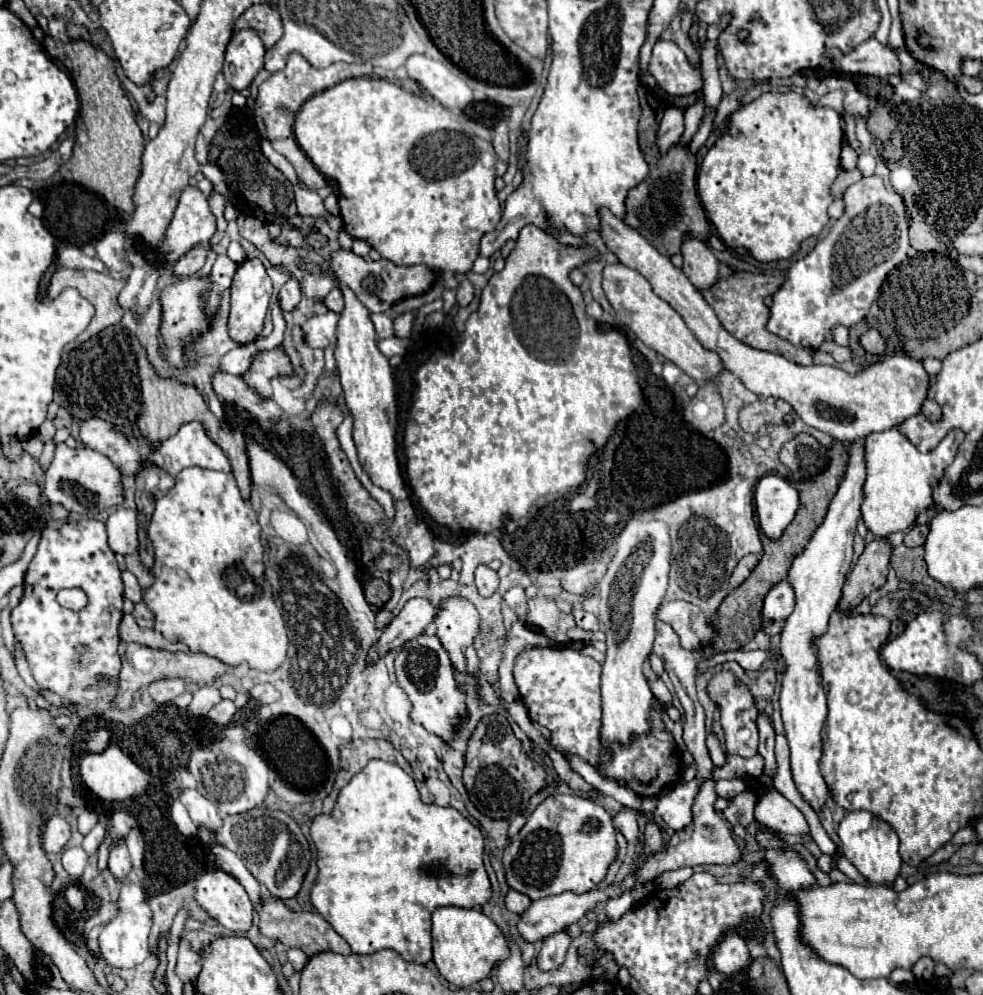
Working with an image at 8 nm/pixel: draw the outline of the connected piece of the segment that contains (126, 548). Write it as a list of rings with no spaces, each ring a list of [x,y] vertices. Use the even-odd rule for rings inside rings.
[[[117,508],[107,518],[107,534],[109,534],[109,546],[117,554],[133,554],[137,552],[139,540],[137,540],[137,518],[135,510]]]

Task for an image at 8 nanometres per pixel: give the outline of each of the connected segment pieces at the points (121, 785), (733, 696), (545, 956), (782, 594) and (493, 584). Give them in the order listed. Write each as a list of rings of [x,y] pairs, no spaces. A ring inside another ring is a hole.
[[[107,746],[101,754],[87,754],[81,760],[79,768],[81,768],[81,778],[87,784],[87,788],[93,790],[99,798],[109,800],[109,802],[141,796],[153,786],[153,776],[147,770],[143,770],[139,764],[135,764],[117,746]]]
[[[721,670],[709,678],[707,694],[717,704],[719,712],[721,712],[721,728],[725,734],[727,756],[745,756],[745,758],[755,756],[759,736],[757,736],[757,726],[755,726],[757,704],[755,704],[751,690],[741,682],[741,678],[733,670]]]
[[[561,930],[561,932],[555,932],[555,934],[547,936],[543,940],[543,946],[541,946],[539,954],[537,954],[537,966],[541,970],[559,968],[565,960],[569,944],[571,944],[571,936],[567,934],[567,930]]]
[[[787,580],[775,584],[765,596],[763,618],[765,620],[787,620],[791,610],[795,608],[795,592]]]
[[[481,564],[475,572],[475,586],[479,590],[481,596],[491,596],[497,590],[499,584],[499,576],[493,568],[489,568],[487,564]]]

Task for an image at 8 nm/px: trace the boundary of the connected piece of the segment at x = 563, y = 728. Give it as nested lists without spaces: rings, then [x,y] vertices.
[[[525,648],[515,662],[515,684],[519,688],[521,700],[529,710],[531,720],[553,732],[551,744],[561,752],[579,754],[583,760],[597,766],[599,758],[599,728],[601,728],[601,694],[599,694],[599,676],[601,664],[591,656],[581,654],[573,648]]]

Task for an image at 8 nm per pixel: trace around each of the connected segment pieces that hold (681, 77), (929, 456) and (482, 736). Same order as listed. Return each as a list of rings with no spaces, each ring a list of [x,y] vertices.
[[[659,40],[655,44],[649,72],[671,96],[683,96],[701,90],[701,72],[687,62],[683,50],[679,50],[675,42]]]
[[[899,426],[891,428],[891,430],[885,430],[885,432],[875,432],[875,434],[869,434],[865,438],[865,450],[867,450],[867,480],[863,484],[863,496],[865,500],[861,502],[861,516],[867,524],[867,528],[875,534],[875,536],[889,536],[897,530],[905,530],[911,526],[911,522],[931,506],[931,494],[933,494],[933,488],[939,484],[941,476],[943,476],[943,470],[945,466],[951,464],[955,452],[957,452],[959,445],[963,442],[965,434],[955,429],[949,432],[947,436],[940,442],[935,450],[927,452],[927,454],[921,454],[915,444],[911,444],[905,434],[899,430]]]
[[[503,714],[483,716],[473,730],[463,768],[463,784],[467,788],[469,800],[475,808],[493,820],[511,820],[523,814],[529,806],[529,798],[545,788],[547,772],[545,766],[535,762],[523,748],[521,740],[515,738],[511,724]]]

